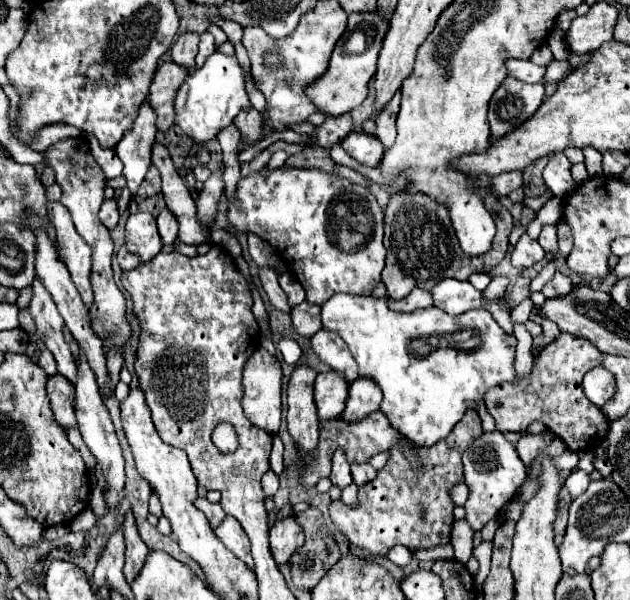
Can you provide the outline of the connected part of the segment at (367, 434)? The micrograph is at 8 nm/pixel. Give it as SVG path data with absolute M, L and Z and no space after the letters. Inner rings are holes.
M381 412L371 414L371 418L365 418L363 422L359 422L359 426L347 426L347 422L343 422L341 418L329 420L329 422L321 422L319 432L321 432L321 438L319 438L317 450L313 450L311 454L301 454L301 456L309 462L309 468L307 468L307 472L303 474L303 484L305 484L305 486L315 486L321 478L329 476L329 472L331 472L331 454L333 454L333 450L337 450L339 446L347 450L347 460L349 460L349 462L369 462L375 454L391 452L395 446L399 446L399 450L403 452L403 456L411 462L413 470L417 470L417 472L423 470L421 458L417 456L417 450L415 450L413 442L409 442L407 438L403 438L403 436L389 424L387 416L383 416Z

